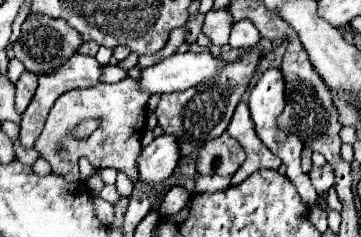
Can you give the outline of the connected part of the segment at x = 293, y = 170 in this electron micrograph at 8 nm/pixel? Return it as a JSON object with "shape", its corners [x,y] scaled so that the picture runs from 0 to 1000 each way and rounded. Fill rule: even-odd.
{"shape":[[[748,287],[748,295],[737,295],[737,304],[726,312],[726,329],[715,338],[715,354],[704,363],[704,380],[698,380],[698,397],[693,397],[687,447],[693,447],[693,473],[698,473],[698,506],[704,506],[704,523],[709,523],[709,565],[715,565],[715,582],[726,582],[726,599],[731,599],[765,658],[781,667],[781,684],[787,684],[792,709],[798,709],[792,743],[798,743],[798,751],[809,759],[809,776],[820,785],[837,852],[859,878],[859,869],[875,861],[875,835],[881,835],[881,827],[875,827],[875,810],[870,810],[870,793],[864,793],[864,776],[859,776],[853,734],[842,734],[837,709],[831,709],[831,641],[837,641],[837,624],[842,624],[842,599],[837,599],[831,574],[781,549],[781,540],[770,532],[770,515],[765,515],[770,489],[776,489],[781,464],[787,464],[787,439],[792,439],[792,422],[787,422],[787,329],[781,329],[781,304],[776,304],[770,287]]]}

